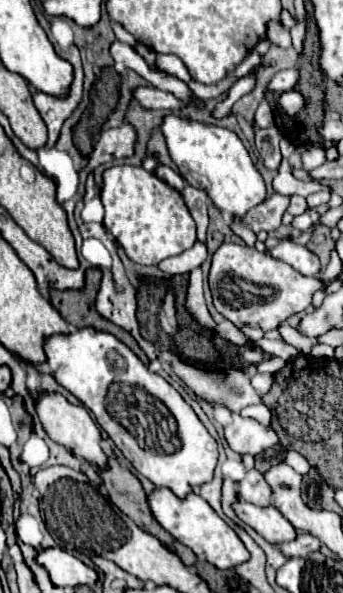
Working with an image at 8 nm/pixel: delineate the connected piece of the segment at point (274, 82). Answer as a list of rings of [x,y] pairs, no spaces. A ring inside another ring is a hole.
[[[296,67],[279,71],[271,79],[267,91],[277,90],[282,93],[294,88],[299,79],[299,72]]]

